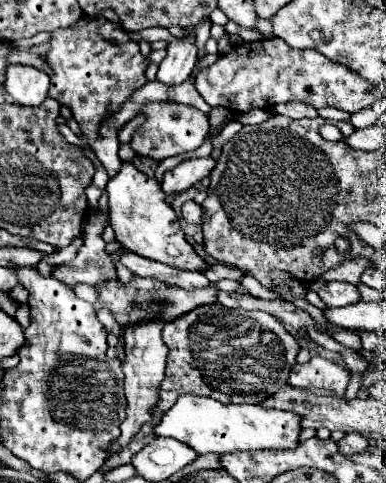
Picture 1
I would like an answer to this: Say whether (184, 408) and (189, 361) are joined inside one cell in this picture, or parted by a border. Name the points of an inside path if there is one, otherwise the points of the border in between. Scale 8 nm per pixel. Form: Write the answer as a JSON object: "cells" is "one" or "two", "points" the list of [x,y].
{"cells":"two","points":[[156,436],[154,426],[160,421],[160,416],[165,411],[168,411],[183,393],[196,393],[203,397],[212,397],[224,404],[260,404]]}

